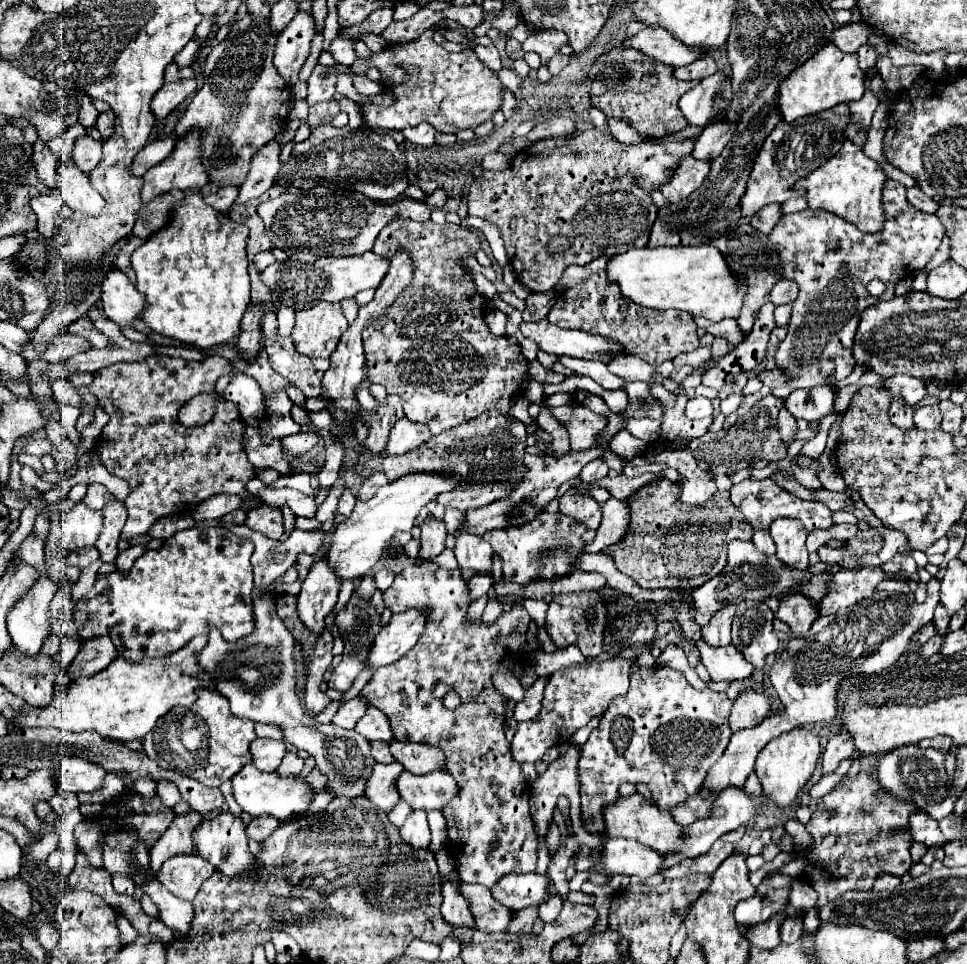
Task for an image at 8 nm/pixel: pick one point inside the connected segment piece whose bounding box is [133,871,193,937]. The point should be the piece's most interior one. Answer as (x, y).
(177, 914)

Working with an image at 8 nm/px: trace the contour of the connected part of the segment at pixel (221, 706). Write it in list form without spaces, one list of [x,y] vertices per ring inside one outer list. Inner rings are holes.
[[[201,689],[197,693],[199,699],[195,705],[179,707],[177,713],[169,711],[163,719],[159,719],[155,731],[145,735],[143,747],[161,769],[179,771],[179,775],[195,779],[207,787],[219,787],[251,761],[249,745],[257,735],[253,731],[253,721],[231,715],[229,703],[219,691]],[[185,733],[189,733],[189,747],[183,743]]]

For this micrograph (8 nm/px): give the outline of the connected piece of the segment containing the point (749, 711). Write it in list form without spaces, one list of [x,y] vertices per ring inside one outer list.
[[[749,691],[739,695],[737,701],[733,703],[731,717],[729,717],[731,731],[737,733],[741,729],[751,729],[759,725],[769,715],[769,711],[771,711],[771,703],[763,693]]]

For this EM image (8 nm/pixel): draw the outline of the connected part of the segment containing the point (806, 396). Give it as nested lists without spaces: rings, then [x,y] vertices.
[[[825,385],[811,389],[797,389],[785,401],[785,407],[793,413],[793,417],[805,421],[821,421],[823,417],[833,413],[833,405],[835,395],[831,395],[831,387]]]

